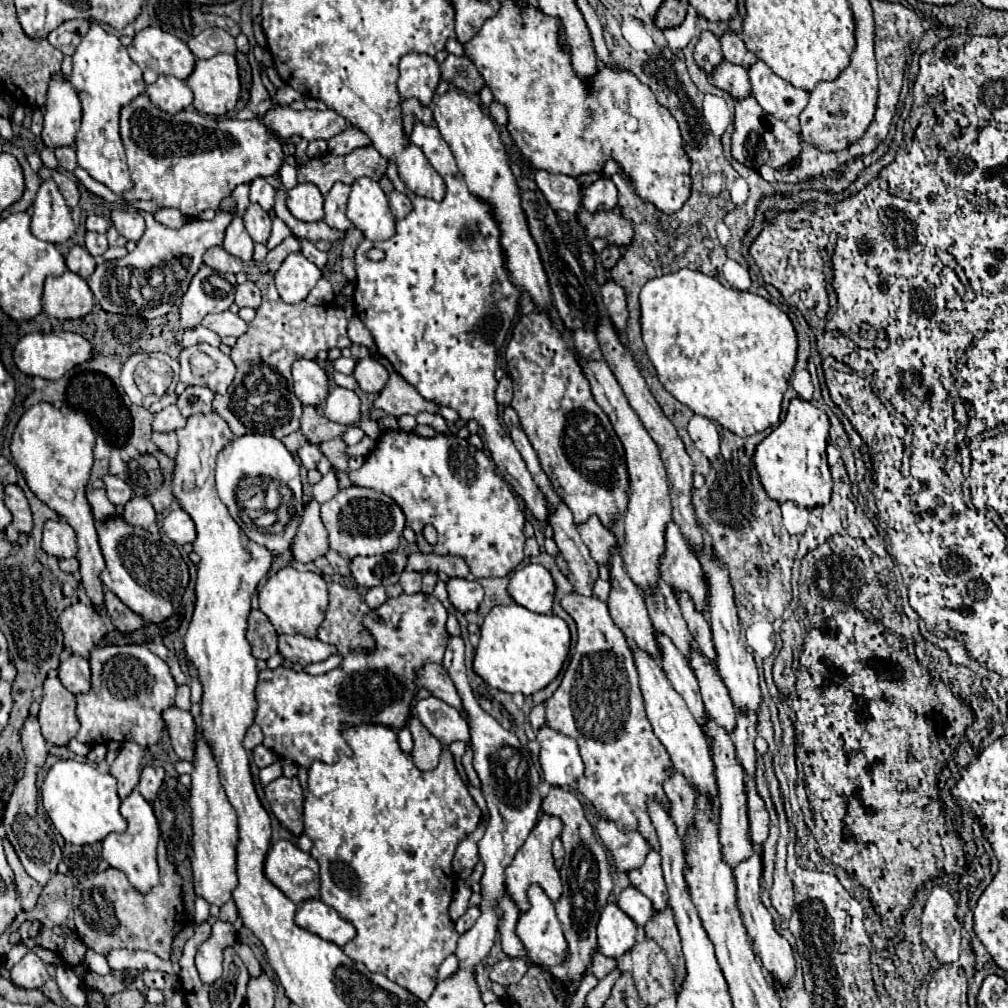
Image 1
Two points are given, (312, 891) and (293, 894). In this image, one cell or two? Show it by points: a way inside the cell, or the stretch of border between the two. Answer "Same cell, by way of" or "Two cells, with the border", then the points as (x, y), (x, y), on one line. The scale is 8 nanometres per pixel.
Same cell, by way of (302, 893)

